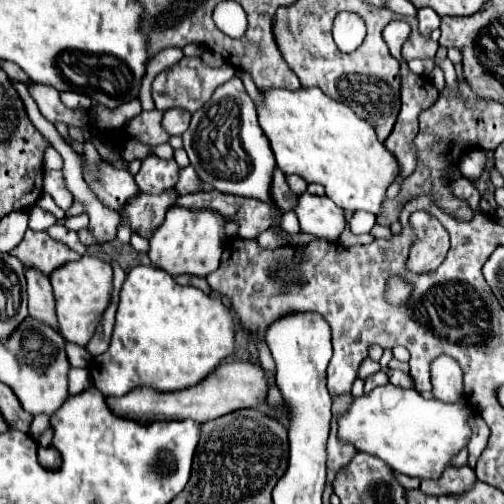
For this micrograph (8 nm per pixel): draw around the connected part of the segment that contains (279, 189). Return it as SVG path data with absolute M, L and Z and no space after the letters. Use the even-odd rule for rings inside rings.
M274 169L274 175L272 175L270 195L272 195L274 203L276 203L278 207L282 207L282 211L290 211L290 209L294 209L296 199L298 199L298 195L294 195L294 193L290 191L290 187L286 185L286 177L284 177L284 173L278 171L278 169Z

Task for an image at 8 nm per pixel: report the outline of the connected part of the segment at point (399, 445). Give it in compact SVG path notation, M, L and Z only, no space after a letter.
M388 383L352 399L350 407L338 417L338 439L354 445L358 451L376 455L396 473L438 479L450 459L468 443L468 415L470 407L466 401L452 405L438 399L424 399L414 389L408 391Z

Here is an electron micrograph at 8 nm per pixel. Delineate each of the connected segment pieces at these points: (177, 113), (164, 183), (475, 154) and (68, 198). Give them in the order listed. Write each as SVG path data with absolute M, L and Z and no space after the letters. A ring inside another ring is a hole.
M168 109L162 117L162 127L168 135L182 135L190 125L190 113L182 109Z
M150 153L142 161L142 169L138 171L138 187L142 191L150 193L160 193L164 189L174 187L178 179L178 165L174 159L160 159L154 153Z
M472 149L468 151L462 161L460 161L460 171L464 177L468 179L478 179L482 169L484 169L484 163L486 163L486 155L482 149Z
M46 171L46 175L44 175L44 191L48 195L52 195L56 205L62 207L64 211L68 211L68 207L72 205L72 195L64 185L62 171Z

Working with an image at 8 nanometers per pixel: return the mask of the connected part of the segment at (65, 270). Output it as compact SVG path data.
M84 255L78 261L70 261L54 273L50 273L52 289L54 289L54 301L56 301L56 317L60 335L76 345L86 345L90 337L94 335L94 329L110 301L112 291L112 267L96 257Z

